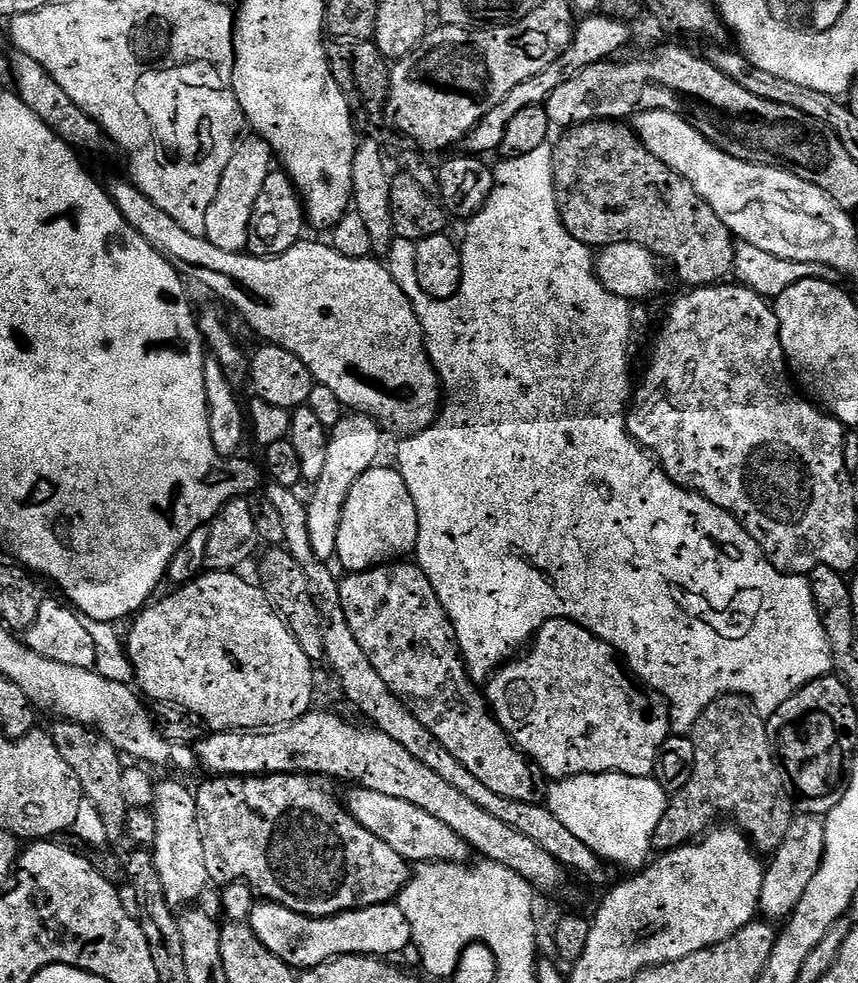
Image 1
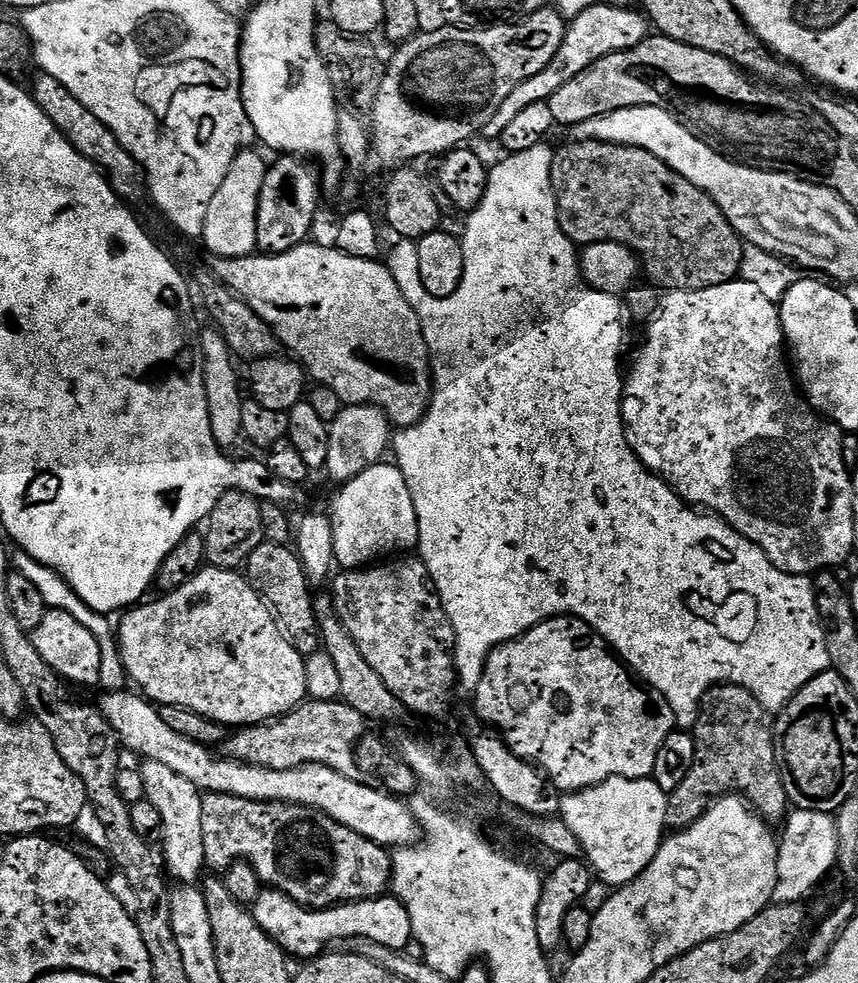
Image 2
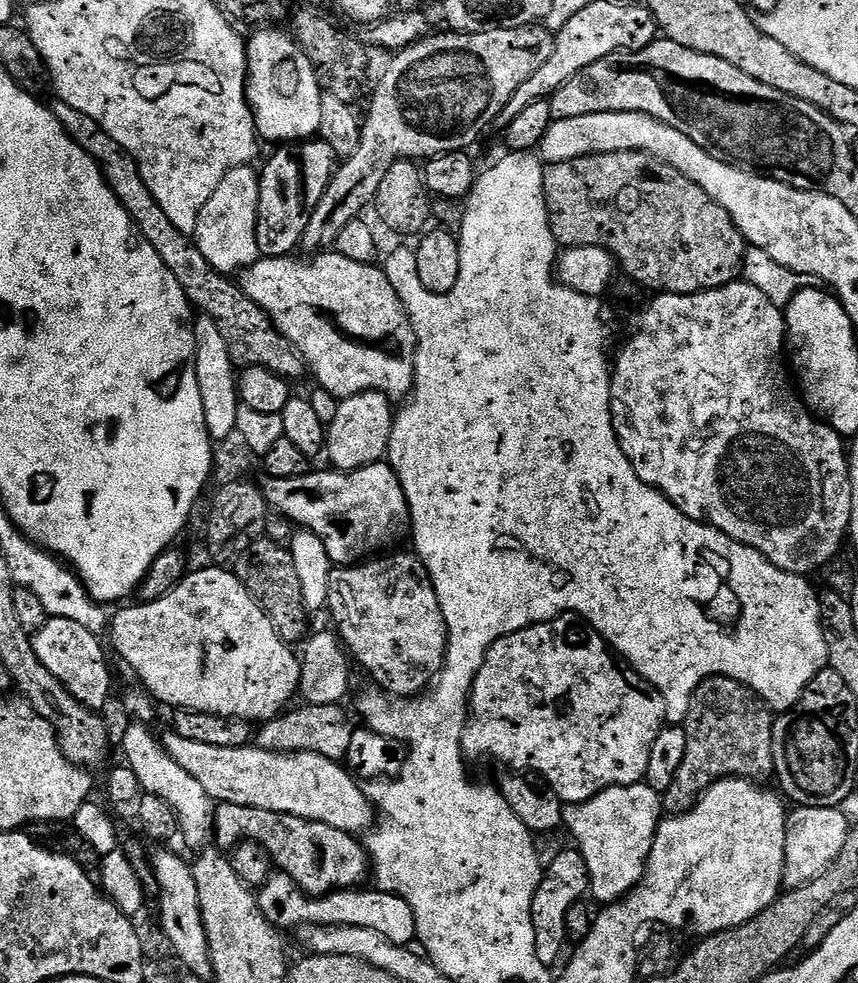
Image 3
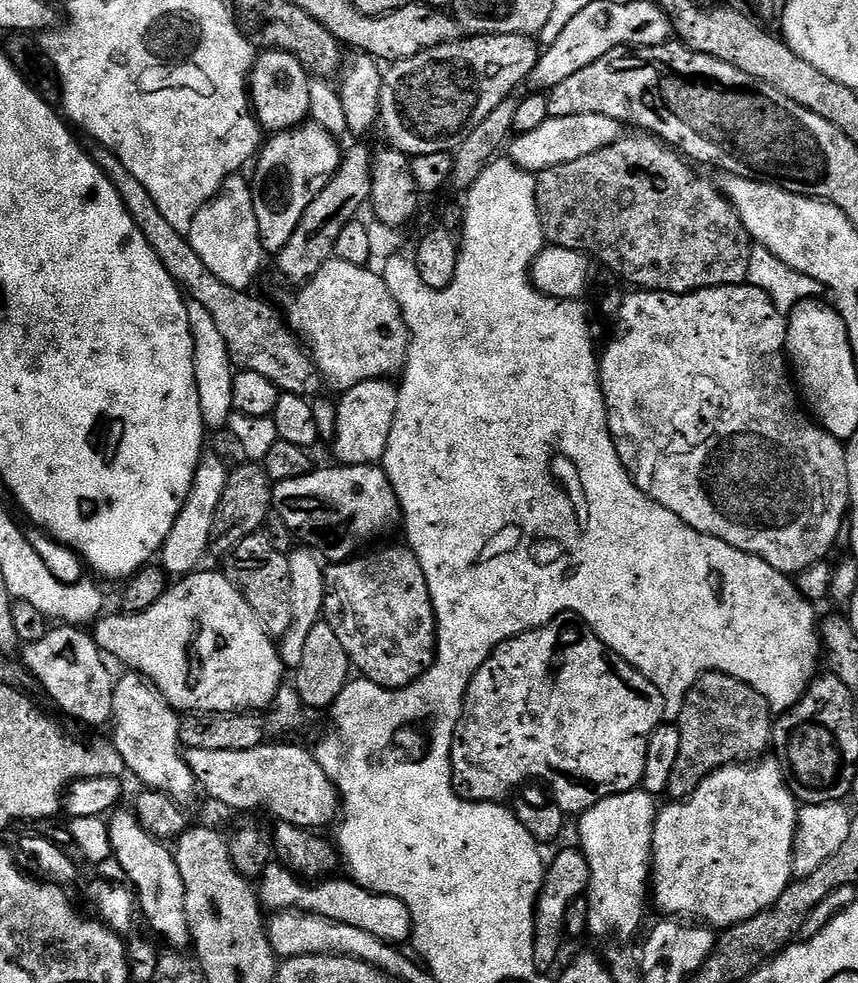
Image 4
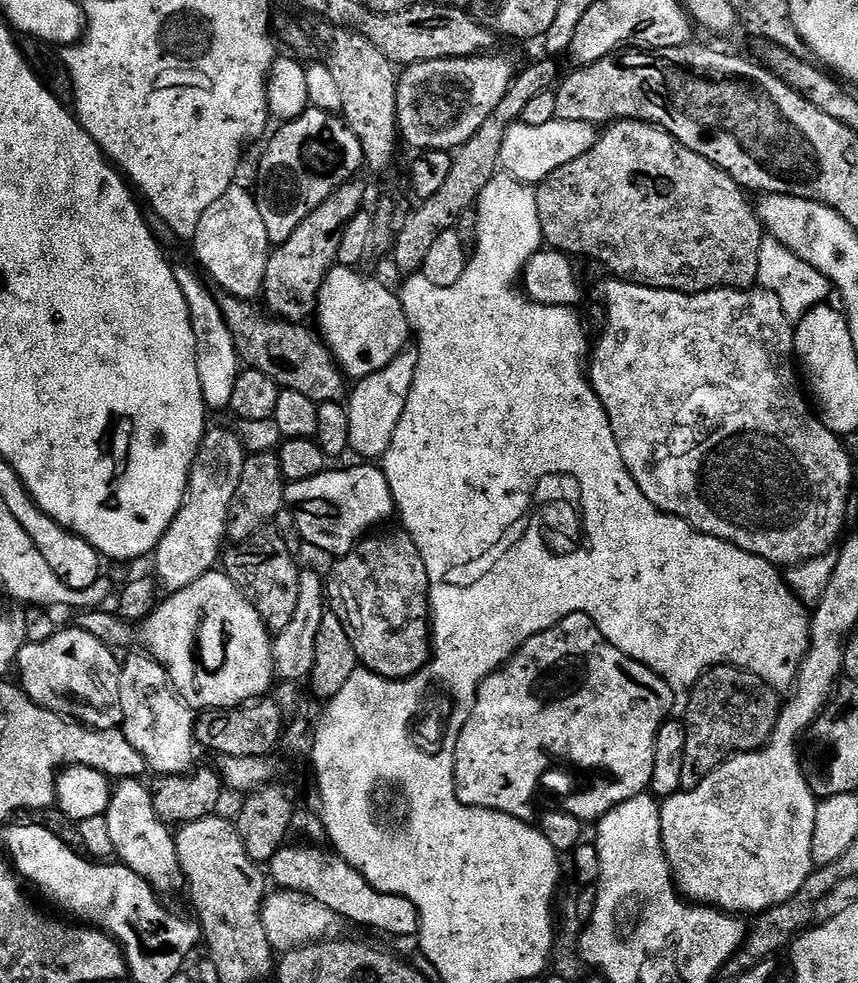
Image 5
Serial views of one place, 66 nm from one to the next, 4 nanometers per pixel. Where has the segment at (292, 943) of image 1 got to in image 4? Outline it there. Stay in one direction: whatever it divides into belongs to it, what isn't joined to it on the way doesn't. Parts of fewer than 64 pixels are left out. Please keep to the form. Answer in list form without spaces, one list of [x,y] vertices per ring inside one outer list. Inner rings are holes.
[[[273,862],[268,865],[267,871],[259,881],[258,899],[265,909],[272,908],[273,913],[297,908],[300,912],[309,912],[334,918],[338,922],[346,922],[346,926],[358,926],[358,930],[366,930],[369,934],[374,934],[374,938],[382,938],[388,944],[400,946],[403,945],[403,940],[413,939],[412,912],[402,901],[393,896],[383,896],[366,890],[351,878],[336,879],[325,879],[317,883],[320,884],[317,888],[311,888],[308,885],[311,883],[305,882],[291,868],[280,862]]]

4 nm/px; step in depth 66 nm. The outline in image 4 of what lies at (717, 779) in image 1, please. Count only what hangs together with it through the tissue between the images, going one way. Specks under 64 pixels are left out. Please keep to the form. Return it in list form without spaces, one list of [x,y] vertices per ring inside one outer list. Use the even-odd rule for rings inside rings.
[[[707,672],[705,676],[700,676],[684,699],[678,716],[680,750],[667,790],[673,801],[687,800],[697,786],[719,768],[759,761],[772,744],[774,713],[766,698],[730,674]]]

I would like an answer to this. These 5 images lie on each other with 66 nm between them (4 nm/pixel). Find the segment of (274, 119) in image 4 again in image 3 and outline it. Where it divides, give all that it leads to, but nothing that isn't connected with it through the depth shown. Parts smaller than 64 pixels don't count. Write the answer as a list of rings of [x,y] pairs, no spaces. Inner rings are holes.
[[[260,30],[255,33],[256,36],[253,40],[249,39],[247,41],[246,47],[248,49],[248,83],[246,85],[246,91],[248,93],[248,102],[252,106],[252,111],[256,117],[256,130],[257,133],[265,141],[268,140],[280,140],[276,142],[303,142],[309,138],[315,137],[320,130],[320,124],[322,122],[322,106],[325,104],[325,97],[320,97],[320,92],[322,93],[322,80],[318,75],[315,68],[313,68],[311,62],[308,60],[307,56],[304,55],[303,48],[296,43],[295,39],[287,31],[280,32],[284,30]]]

